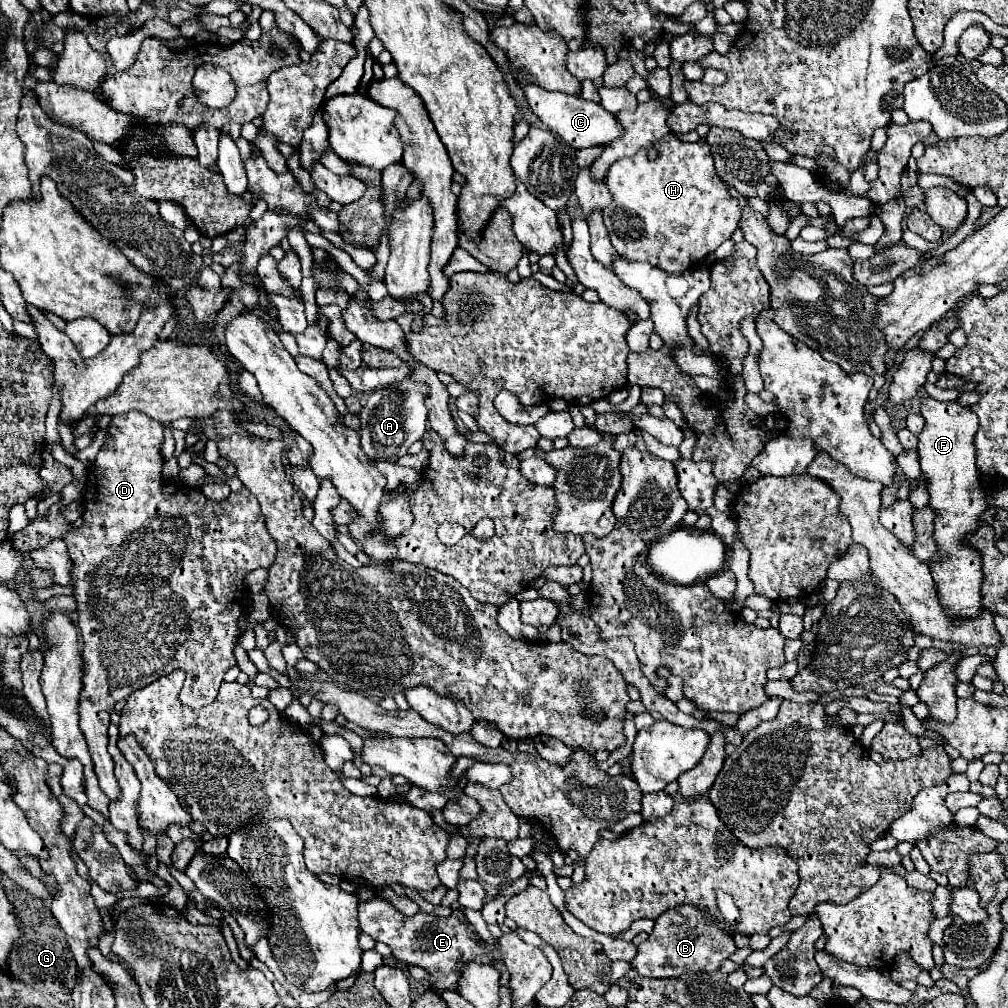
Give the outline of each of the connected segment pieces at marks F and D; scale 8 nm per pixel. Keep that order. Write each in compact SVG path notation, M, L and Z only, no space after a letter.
M922 401L920 413L926 419L924 431L918 435L918 453L920 453L920 469L922 479L926 481L926 489L930 495L930 505L934 507L934 541L938 549L938 557L928 561L930 573L936 583L936 593L940 599L940 605L944 613L952 619L976 619L982 613L982 557L980 551L974 549L966 539L980 527L980 515L988 509L986 493L982 491L978 469L976 469L976 449L974 449L974 435L978 429L978 419L970 411L970 407L962 407L954 401L942 403L942 401Z
M136 411L124 413L124 415L114 415L110 425L108 425L108 439L104 441L104 445L100 447L94 465L90 467L88 473L88 487L84 491L84 511L82 511L82 525L78 529L66 531L62 541L68 545L68 553L72 555L72 587L74 587L74 599L78 603L78 629L80 629L80 637L82 637L82 659L84 659L84 689L80 693L80 729L88 741L90 747L90 755L94 761L94 773L98 777L98 785L100 789L108 795L110 801L120 797L120 787L118 781L114 777L114 761L106 749L108 745L108 715L114 709L114 703L120 699L126 699L132 691L142 689L146 685L150 685L152 681L156 681L162 675L168 675L172 669L182 669L186 671L186 681L182 687L182 697L180 703L192 709L202 709L210 703L216 701L218 689L224 681L224 673L236 665L236 657L234 657L234 647L238 641L238 631L240 631L240 619L246 617L248 613L248 593L246 593L246 585L244 585L244 577L258 569L258 567L270 567L274 563L276 557L276 543L270 537L266 523L264 523L264 515L260 513L260 505L258 499L252 497L252 493L244 487L242 493L230 493L224 501L214 503L208 501L198 489L186 489L180 491L174 483L164 483L162 481L162 453L160 453L160 437L164 427L160 423L156 423L154 419L148 419L146 415L140 415Z

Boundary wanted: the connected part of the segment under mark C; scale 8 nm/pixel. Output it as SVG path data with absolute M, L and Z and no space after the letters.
M526 85L524 95L530 103L530 109L542 119L542 123L550 131L560 135L574 149L604 145L604 143L610 143L612 139L616 139L616 135L620 135L620 123L616 123L616 117L612 113L608 113L606 109L602 109L600 103L586 101L586 99L574 97L574 95L556 93L556 91L554 93L542 91L536 85Z

